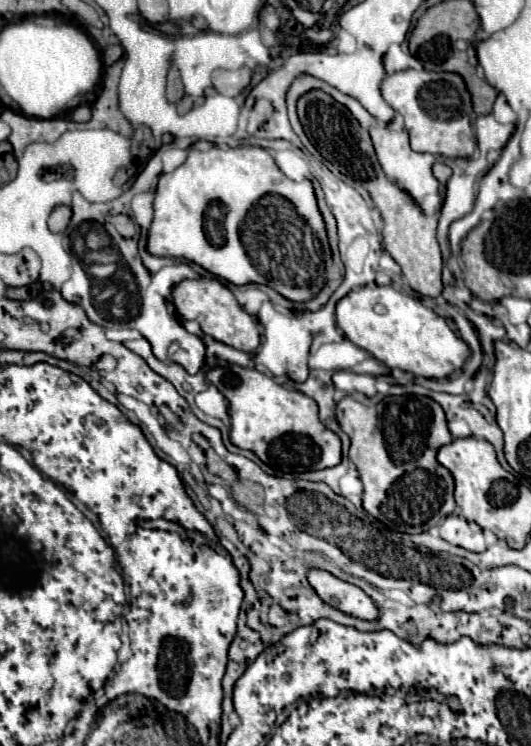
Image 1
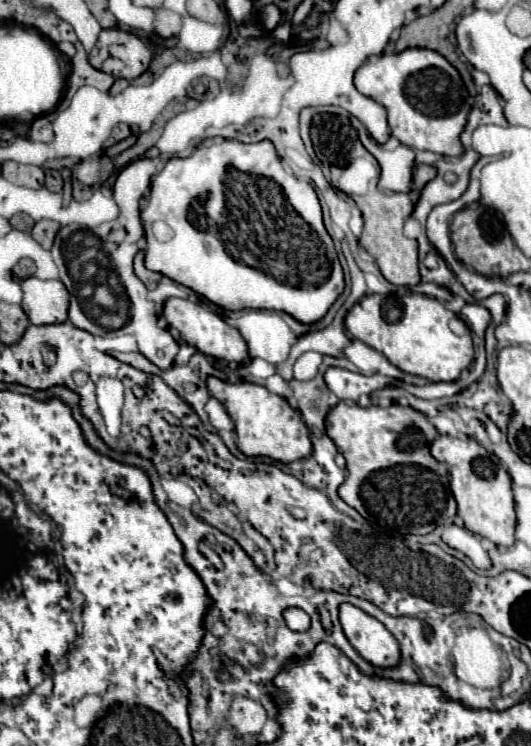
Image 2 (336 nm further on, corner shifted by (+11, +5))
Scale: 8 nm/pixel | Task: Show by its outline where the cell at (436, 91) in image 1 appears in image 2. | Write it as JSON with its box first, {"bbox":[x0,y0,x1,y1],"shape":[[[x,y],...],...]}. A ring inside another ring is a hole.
{"bbox":[354,48,470,156],"shape":[[[408,48],[400,54],[382,54],[362,64],[354,74],[358,92],[382,104],[388,112],[388,124],[394,138],[414,150],[430,150],[444,156],[460,156],[460,132],[470,114],[470,94],[458,70],[438,52],[426,48]],[[442,74],[442,100],[440,100]]]}

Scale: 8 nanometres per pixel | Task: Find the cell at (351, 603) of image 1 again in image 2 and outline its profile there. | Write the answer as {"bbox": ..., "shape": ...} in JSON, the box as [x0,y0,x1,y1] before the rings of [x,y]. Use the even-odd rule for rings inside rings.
{"bbox":[340,602,400,668],"shape":[[[344,602],[340,604],[340,624],[346,638],[360,652],[360,656],[368,658],[368,662],[374,666],[384,668],[392,666],[392,662],[400,662],[400,648],[396,646],[396,638],[392,638],[386,626],[374,616],[366,614],[350,602]]]}

